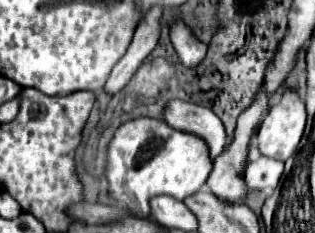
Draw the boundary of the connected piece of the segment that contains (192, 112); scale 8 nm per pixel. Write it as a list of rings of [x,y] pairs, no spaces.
[[[172,100],[164,108],[164,120],[168,126],[182,130],[182,132],[192,132],[200,138],[206,140],[210,148],[210,158],[214,160],[226,146],[226,132],[222,120],[210,112],[210,108],[184,102],[184,100]]]

